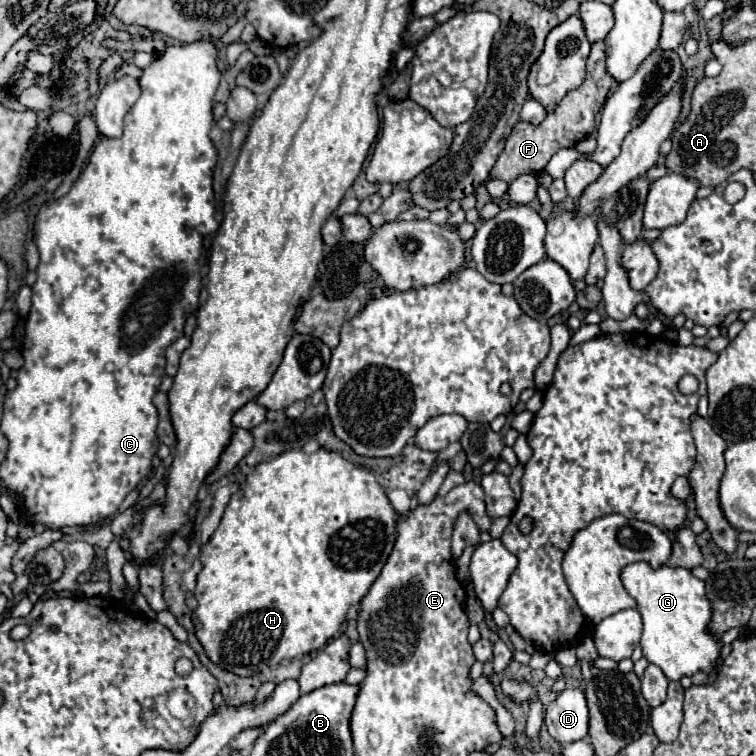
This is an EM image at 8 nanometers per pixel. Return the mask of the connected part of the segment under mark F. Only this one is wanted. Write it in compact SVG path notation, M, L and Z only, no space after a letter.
M595 42L591 46L591 54L587 58L587 76L583 80L583 84L575 90L571 90L553 112L549 112L545 116L545 120L541 124L525 124L525 122L517 122L513 128L513 134L507 138L507 144L495 164L495 168L491 170L489 178L483 182L487 184L493 178L511 182L521 174L533 174L537 176L539 172L545 170L547 162L551 160L551 156L559 150L559 148L569 148L575 146L577 142L581 142L583 138L587 138L597 124L597 116L611 92L611 88L615 86L615 82L611 80L611 76L607 74L605 68L605 44L603 42Z

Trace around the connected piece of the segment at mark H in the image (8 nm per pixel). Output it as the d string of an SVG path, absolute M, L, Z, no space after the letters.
M319 448L313 454L307 454L303 450L289 450L281 456L275 456L271 462L261 462L253 470L253 474L247 476L247 480L239 486L237 494L231 496L225 514L221 518L219 528L211 536L211 540L201 548L199 560L203 562L203 570L197 576L197 588L193 592L195 600L199 602L193 622L199 642L203 644L207 656L219 664L225 670L231 670L239 676L253 676L259 670L265 670L267 666L275 666L285 658L301 658L305 654L311 654L325 646L329 638L333 638L341 624L345 622L347 610L351 604L359 604L365 596L365 592L371 588L373 580L377 580L381 568L385 566L385 560L389 558L389 552L393 550L393 544L397 540L397 512L391 506L385 488L377 482L375 474L363 466L355 466L351 460L343 458L341 452Z

